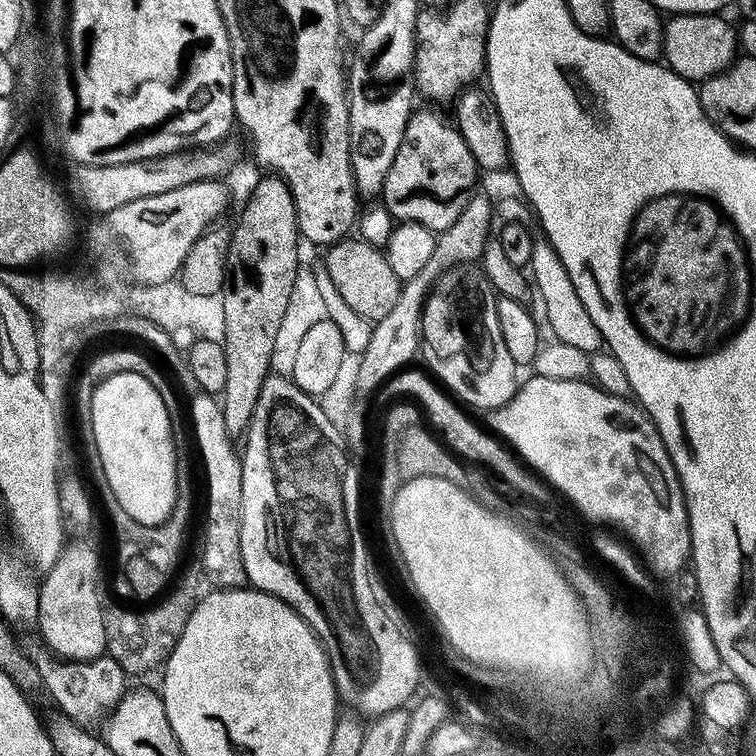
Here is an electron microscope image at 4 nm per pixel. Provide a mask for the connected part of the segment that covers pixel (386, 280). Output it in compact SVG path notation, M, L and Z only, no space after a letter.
M346 238L327 249L324 261L338 292L346 304L369 322L382 320L394 308L402 282L390 269L387 255L360 238Z

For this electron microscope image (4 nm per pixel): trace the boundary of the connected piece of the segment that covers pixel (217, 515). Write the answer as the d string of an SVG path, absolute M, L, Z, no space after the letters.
M197 394L198 396L194 397L192 400L192 428L194 431L196 431L196 444L198 447L200 447L200 456L202 459L204 459L204 468L206 471L208 471L208 525L204 528L204 568L203 571L206 573L208 571L208 576L210 579L213 580L213 585L219 586L220 588L243 588L245 585L248 584L248 575L246 574L246 570L244 569L244 563L242 562L242 546L240 545L240 519L242 518L242 506L244 505L244 499L242 498L242 456L241 453L238 451L238 448L235 448L233 437L228 435L228 431L226 430L226 422L224 421L224 410L223 407L218 403L217 397L215 395L209 395L209 394Z

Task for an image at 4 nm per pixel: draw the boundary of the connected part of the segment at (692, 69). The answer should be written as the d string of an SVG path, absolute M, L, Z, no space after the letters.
M687 13L687 14L676 14L673 15L665 23L664 30L664 50L662 53L663 59L666 61L667 67L671 68L673 72L677 72L681 78L684 80L690 80L693 82L703 82L708 79L710 76L716 76L719 72L723 72L725 68L729 67L737 59L738 56L738 32L735 27L731 28L726 21L723 20L723 15L713 14L713 13Z

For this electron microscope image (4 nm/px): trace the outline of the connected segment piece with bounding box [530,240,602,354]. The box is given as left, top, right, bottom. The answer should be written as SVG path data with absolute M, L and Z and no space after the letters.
M540 240L533 243L530 272L534 277L534 288L538 293L539 303L544 303L544 316L552 327L554 334L552 336L566 346L574 346L575 349L589 354L601 351L602 341L598 326L594 326L594 318L586 314L586 306L582 306L582 298L578 298L574 290L574 282L570 282L570 274L566 274L566 266L562 266L558 254L547 244L547 241Z

